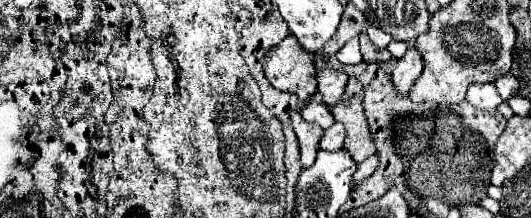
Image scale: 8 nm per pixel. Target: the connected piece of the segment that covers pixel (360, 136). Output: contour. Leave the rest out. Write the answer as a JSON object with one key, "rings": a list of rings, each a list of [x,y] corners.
{"rings":[[[348,79],[340,103],[330,107],[334,119],[346,127],[346,139],[342,149],[352,155],[354,163],[362,163],[364,159],[376,153],[376,145],[372,141],[368,121],[364,117],[362,97],[364,97],[362,85],[356,83],[356,79]]]}

